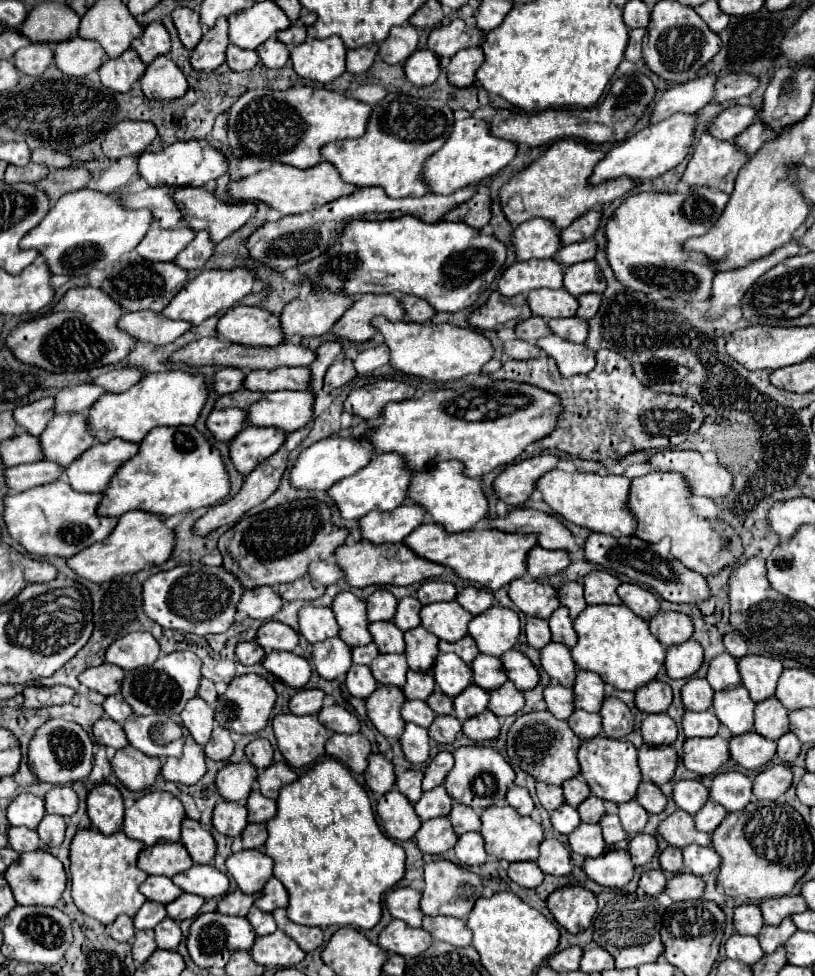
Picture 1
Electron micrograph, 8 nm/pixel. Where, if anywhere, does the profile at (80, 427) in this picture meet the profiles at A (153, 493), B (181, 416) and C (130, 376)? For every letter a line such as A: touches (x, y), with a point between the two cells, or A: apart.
A: apart
B: touches (88, 428)
C: apart

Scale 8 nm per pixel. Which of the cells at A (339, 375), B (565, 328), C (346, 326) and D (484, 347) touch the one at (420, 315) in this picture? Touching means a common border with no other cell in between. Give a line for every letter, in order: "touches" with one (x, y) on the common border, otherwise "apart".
A: apart
B: apart
C: touches (403, 307)
D: touches (417, 321)

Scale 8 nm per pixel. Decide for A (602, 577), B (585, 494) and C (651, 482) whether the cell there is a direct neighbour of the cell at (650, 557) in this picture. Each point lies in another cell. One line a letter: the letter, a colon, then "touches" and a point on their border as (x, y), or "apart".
A: touches (608, 571)
B: touches (612, 535)
C: touches (671, 553)

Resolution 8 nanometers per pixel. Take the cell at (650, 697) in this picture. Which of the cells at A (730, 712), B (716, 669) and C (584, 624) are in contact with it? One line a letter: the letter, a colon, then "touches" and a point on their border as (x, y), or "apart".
A: apart
B: apart
C: touches (645, 684)

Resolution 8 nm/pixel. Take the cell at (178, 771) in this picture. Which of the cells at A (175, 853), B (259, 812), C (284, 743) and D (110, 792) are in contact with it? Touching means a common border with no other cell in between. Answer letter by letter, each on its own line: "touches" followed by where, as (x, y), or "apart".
A: apart
B: apart
C: apart
D: apart

